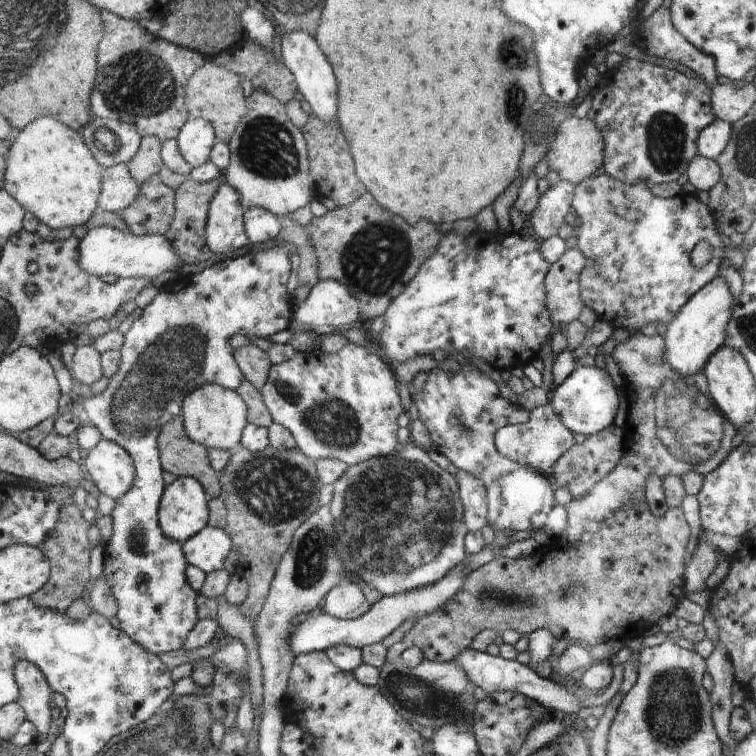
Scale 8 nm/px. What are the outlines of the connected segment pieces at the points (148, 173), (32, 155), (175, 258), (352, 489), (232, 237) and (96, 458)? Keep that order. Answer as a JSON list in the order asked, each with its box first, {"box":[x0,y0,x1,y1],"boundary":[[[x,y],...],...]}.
[{"box":[127,136,164,184],"boundary":[[[143,136],[140,150],[127,165],[132,171],[132,177],[139,184],[144,184],[154,174],[158,174],[163,163],[164,160],[160,160],[160,140],[153,136]]]},{"box":[5,116,104,228],"boundary":[[[46,116],[32,122],[24,130],[18,132],[12,140],[12,146],[7,156],[9,169],[7,170],[5,189],[25,206],[27,212],[33,212],[43,224],[52,228],[76,228],[90,220],[98,201],[100,190],[104,184],[104,168],[94,158],[86,142],[82,142],[80,131],[69,127],[61,119]]]},{"box":[78,226,184,281],"boundary":[[[96,226],[88,230],[80,241],[78,250],[80,270],[100,278],[102,275],[111,274],[118,278],[148,278],[152,281],[167,271],[177,272],[184,265],[181,256],[164,235],[138,236],[130,231],[116,230],[111,226]]]},{"box":[332,442,469,596],"boundary":[[[416,442],[404,444],[398,454],[369,458],[354,465],[335,487],[336,497],[332,504],[340,523],[336,545],[339,555],[346,570],[362,574],[362,580],[383,596],[433,585],[467,558],[464,539],[469,528],[460,520],[462,506],[457,479],[434,463],[428,457],[428,450]]]},{"box":[205,181,248,254],"boundary":[[[223,181],[209,205],[208,227],[205,238],[211,251],[228,254],[248,244],[244,232],[244,207],[240,192]]]},{"box":[83,438,136,500],"boundary":[[[103,438],[83,455],[86,472],[99,493],[118,500],[132,488],[136,480],[136,464],[125,447]]]}]

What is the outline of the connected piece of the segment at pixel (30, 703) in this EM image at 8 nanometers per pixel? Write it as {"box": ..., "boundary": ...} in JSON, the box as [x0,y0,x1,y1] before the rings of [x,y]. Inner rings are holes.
{"box":[17,660,55,741],"boundary":[[[22,660],[17,664],[17,682],[21,686],[20,702],[28,712],[28,721],[34,722],[39,728],[38,741],[44,741],[52,726],[52,698],[55,691],[46,678],[46,673],[34,661]]]}

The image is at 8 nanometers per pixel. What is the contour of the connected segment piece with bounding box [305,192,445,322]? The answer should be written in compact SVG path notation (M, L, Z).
M369 192L348 206L312 218L305 228L318 256L320 280L344 283L361 302L361 317L366 322L384 316L421 266L437 252L445 235L436 223L418 222L416 226L408 226L400 216L382 210Z

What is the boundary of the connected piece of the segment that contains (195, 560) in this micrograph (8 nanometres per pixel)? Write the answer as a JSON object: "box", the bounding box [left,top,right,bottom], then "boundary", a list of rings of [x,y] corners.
{"box":[183,525,233,575],"boundary":[[[206,525],[200,533],[183,544],[188,565],[198,567],[206,575],[220,570],[223,568],[226,556],[230,554],[230,548],[233,548],[230,537],[225,529]]]}

